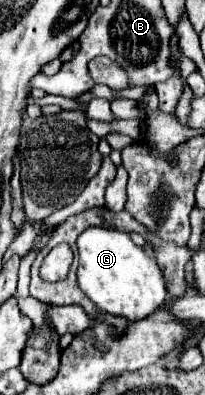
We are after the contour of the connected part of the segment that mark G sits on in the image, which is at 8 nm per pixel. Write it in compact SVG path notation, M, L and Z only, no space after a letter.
M90 227L78 237L78 251L78 285L98 305L100 311L136 323L150 317L166 301L168 291L162 267L142 247L134 245L128 233Z

